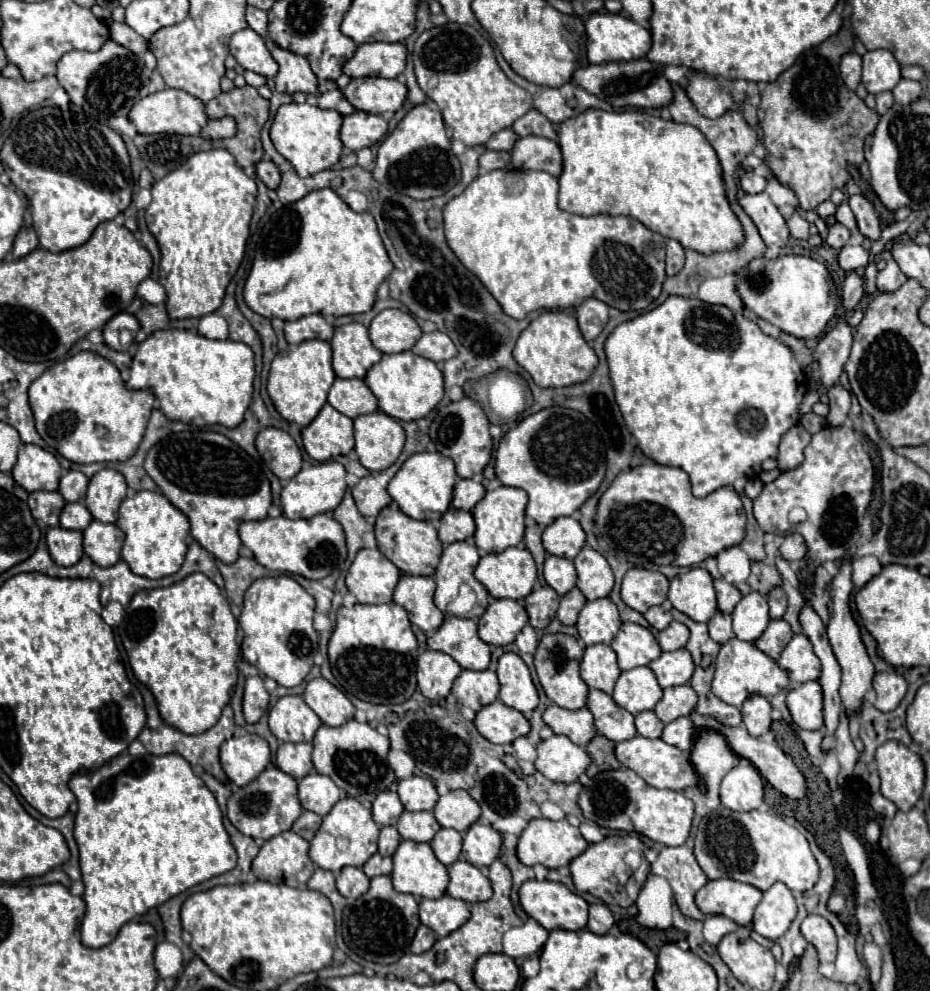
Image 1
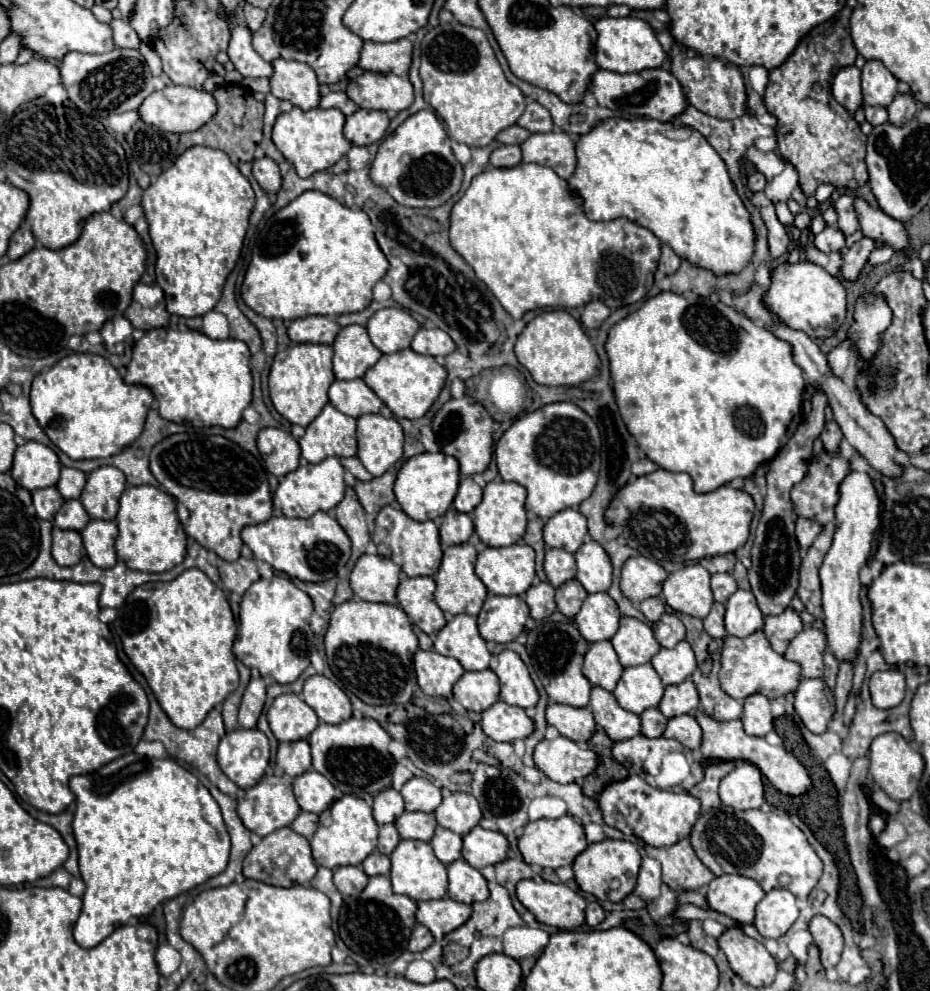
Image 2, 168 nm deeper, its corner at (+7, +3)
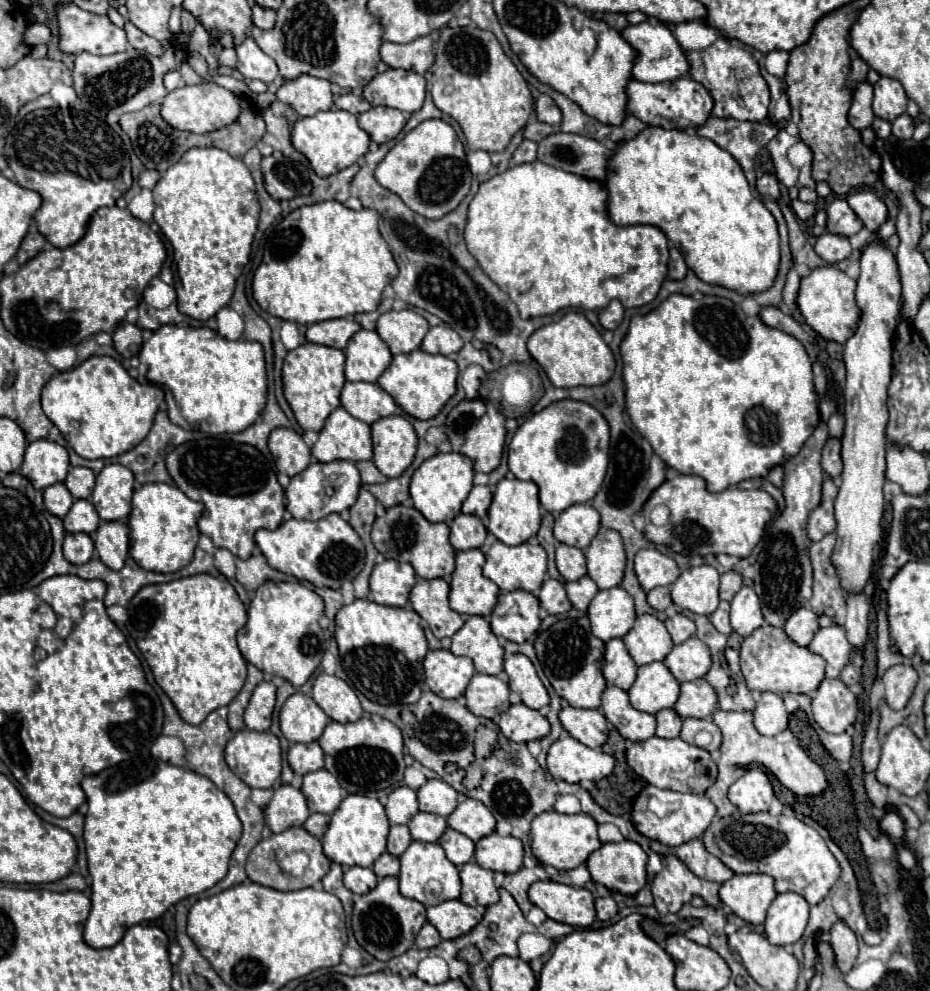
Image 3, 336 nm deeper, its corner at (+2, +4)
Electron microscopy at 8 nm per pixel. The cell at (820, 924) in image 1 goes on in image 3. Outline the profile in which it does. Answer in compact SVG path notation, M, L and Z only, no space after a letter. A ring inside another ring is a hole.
M843 921L835 923L831 929L831 947L835 951L841 973L847 975L853 969L853 963L857 959L859 943L857 943L857 935Z

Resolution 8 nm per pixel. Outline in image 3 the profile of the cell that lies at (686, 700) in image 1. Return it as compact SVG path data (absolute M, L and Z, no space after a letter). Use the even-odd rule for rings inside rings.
M705 679L681 683L681 695L675 705L675 711L683 719L685 717L705 719L713 715L715 709L717 709L717 693Z

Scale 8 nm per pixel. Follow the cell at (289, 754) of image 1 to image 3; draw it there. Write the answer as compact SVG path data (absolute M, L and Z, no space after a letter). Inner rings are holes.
M317 741L313 743L293 743L289 749L289 765L297 775L305 775L323 767L323 749Z

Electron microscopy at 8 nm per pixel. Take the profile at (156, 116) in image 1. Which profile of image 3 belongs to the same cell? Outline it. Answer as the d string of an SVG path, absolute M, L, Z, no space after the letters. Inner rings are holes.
M199 83L199 85L187 85L181 89L175 89L161 103L161 117L171 127L175 127L179 131L189 131L189 133L217 131L217 129L237 121L239 113L241 113L239 97L215 83Z

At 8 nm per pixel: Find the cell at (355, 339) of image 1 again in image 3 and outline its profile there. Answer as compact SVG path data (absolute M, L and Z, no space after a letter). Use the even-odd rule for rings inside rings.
M361 329L355 333L345 349L347 381L369 381L375 383L383 371L389 367L393 355L387 343L377 335L377 331Z

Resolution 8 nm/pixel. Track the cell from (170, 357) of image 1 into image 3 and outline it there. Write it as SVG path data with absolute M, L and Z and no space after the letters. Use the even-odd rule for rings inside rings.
M161 325L139 353L139 383L155 383L165 389L165 403L169 419L183 429L197 429L203 433L239 433L245 431L261 415L267 403L267 369L263 345L257 341L229 341L209 327L179 327Z

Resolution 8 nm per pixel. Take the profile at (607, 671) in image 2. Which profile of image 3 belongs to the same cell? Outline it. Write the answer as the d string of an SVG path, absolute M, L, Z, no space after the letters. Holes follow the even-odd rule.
M613 639L605 647L605 665L603 675L609 685L629 689L637 677L637 665L629 655L623 639Z

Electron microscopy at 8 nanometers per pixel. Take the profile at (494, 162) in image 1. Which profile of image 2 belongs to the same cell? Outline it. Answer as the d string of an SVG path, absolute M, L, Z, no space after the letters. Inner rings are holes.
M500 146L490 154L490 166L502 168L502 166L516 166L520 164L522 154L520 146Z

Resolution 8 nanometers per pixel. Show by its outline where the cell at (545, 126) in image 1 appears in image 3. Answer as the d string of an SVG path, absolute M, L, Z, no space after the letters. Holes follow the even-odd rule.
M541 95L535 103L535 115L539 121L543 123L549 123L553 127L559 127L561 123L561 109L555 105L555 101L549 97L549 95Z

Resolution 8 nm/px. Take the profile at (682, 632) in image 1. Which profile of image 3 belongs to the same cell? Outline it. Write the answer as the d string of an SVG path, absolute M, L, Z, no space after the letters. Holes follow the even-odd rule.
M673 615L673 617L669 617L667 621L665 621L665 625L667 625L667 631L671 633L671 639L673 639L673 643L675 645L679 645L679 643L683 643L683 641L687 641L689 637L693 637L695 635L695 631L697 631L697 627L695 627L695 623L689 619L689 617L685 617L685 615Z

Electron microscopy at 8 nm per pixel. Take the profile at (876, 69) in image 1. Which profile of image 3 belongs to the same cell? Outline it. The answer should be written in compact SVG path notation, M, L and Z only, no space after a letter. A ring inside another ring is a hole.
M881 77L875 85L875 97L873 97L873 113L879 119L885 119L893 123L899 115L907 111L907 95L899 81Z

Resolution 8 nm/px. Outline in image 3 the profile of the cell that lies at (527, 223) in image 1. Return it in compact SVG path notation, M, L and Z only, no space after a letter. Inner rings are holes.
M533 161L533 163L523 163L523 165L513 165L507 171L491 177L489 181L479 185L477 195L473 197L473 201L469 203L469 221L465 227L465 243L469 253L479 261L481 269L489 275L489 279L493 283L499 285L501 291L505 291L509 295L509 299L517 305L519 313L523 319L529 317L543 317L543 315L553 315L559 309L567 309L567 307L579 307L579 309L593 309L593 311L601 311L605 309L605 305L609 305L613 299L619 299L623 303L623 307L643 307L647 303L651 303L659 289L661 283L667 275L667 261L669 261L669 241L665 237L665 233L659 227L653 225L629 225L629 227L617 227L607 213L607 187L601 181L589 181L585 177L577 177L573 173L565 173L563 169L551 167L547 163L541 161Z

